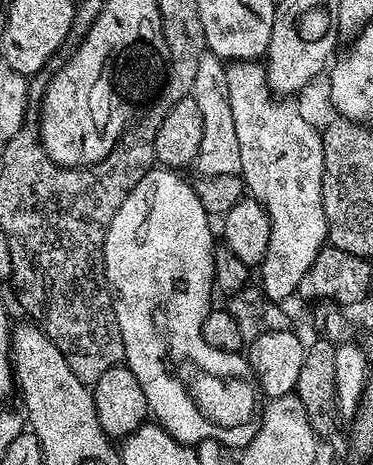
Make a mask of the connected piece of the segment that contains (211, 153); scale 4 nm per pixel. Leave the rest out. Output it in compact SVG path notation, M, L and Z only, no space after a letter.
M205 54L198 62L198 74L190 81L190 94L198 102L198 110L202 110L202 146L198 146L194 168L197 168L200 176L214 174L239 176L242 150L238 146L238 134L234 131L234 114L230 110L230 90L226 86L225 61L214 55Z

